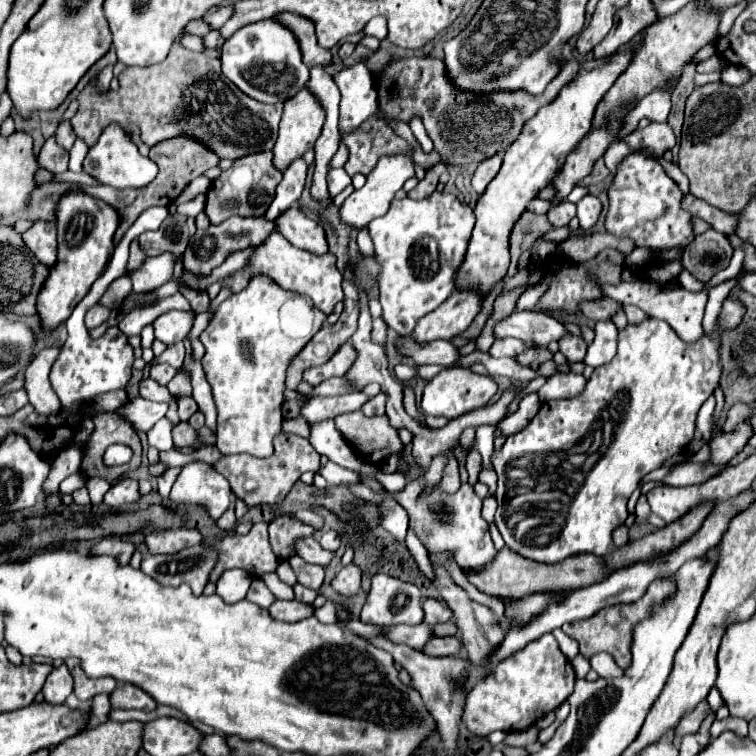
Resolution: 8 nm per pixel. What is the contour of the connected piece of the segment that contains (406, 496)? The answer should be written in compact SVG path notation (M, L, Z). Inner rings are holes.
M435 456L431 460L429 470L423 476L407 482L405 488L395 494L387 492L387 490L377 494L377 492L369 490L365 484L357 484L357 486L349 484L349 490L355 498L365 500L375 506L379 506L385 498L391 496L397 504L401 504L405 508L405 512L409 516L409 528L419 536L419 540L423 542L427 552L431 552L431 554L453 552L461 570L483 568L485 564L493 562L497 550L489 536L489 524L481 516L481 498L473 492L473 486L469 486L469 484L461 484L461 488L455 494L441 492L437 486L441 482L445 464L447 464L447 456ZM425 488L431 488L431 492L425 494Z

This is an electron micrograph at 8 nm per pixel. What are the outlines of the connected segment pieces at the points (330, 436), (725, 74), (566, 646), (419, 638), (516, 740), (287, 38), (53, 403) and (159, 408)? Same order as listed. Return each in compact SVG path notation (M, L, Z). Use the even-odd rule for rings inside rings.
M319 420L319 422L311 422L309 424L309 444L313 444L313 448L321 454L327 456L331 462L349 468L349 470L357 470L363 476L367 476L365 484L369 488L375 488L377 492L383 490L383 486L379 482L373 480L373 476L381 470L381 466L373 466L373 464L365 464L363 460L357 460L357 456L351 452L349 444L341 438L341 432L337 432L337 428L333 426L333 420Z
M727 64L719 74L721 74L721 82L727 82L731 86L741 86L751 78L751 72L747 68L735 64Z
M557 628L557 630L553 632L553 636L555 636L555 640L559 642L561 652L563 652L569 660L573 660L573 658L575 658L575 654L579 652L579 648L577 648L577 640L569 638L565 632L561 632L561 628Z
M417 624L417 626L389 626L385 628L385 636L395 644L407 644L409 648L421 650L433 634L431 626Z
M531 726L527 730L521 730L521 732L511 732L507 734L507 738L503 740L503 746L521 746L525 748L527 744L533 744L537 742L537 728Z
M275 18L259 20L239 28L221 46L223 74L247 96L265 104L277 104L293 98L309 80L309 68L301 60L299 42L289 28Z
M43 348L35 360L25 370L25 392L29 396L29 402L41 416L57 414L61 408L57 394L53 392L49 384L49 370L59 356L59 348Z
M137 398L137 400L129 400L117 412L121 416L125 416L135 430L149 432L153 428L153 424L167 414L167 410L169 410L167 406L169 404L157 404L157 402L149 402L149 400Z

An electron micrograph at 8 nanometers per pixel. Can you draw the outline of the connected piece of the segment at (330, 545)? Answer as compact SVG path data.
M323 530L319 542L321 542L321 546L323 546L325 550L331 550L331 552L335 552L335 550L339 548L339 544L341 544L339 536L337 536L333 530Z

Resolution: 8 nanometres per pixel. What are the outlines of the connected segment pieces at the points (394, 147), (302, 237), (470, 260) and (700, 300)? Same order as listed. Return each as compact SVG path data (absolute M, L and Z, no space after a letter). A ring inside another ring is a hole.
M381 116L369 118L343 140L347 140L347 146L349 146L349 160L345 164L345 170L349 176L359 172L367 176L377 164L377 158L385 154L401 152L411 156L411 150L405 144L405 140L393 136L393 130L383 122Z
M295 206L287 208L281 216L277 216L275 220L277 230L297 248L303 248L311 254L325 254L327 252L327 240L325 240L325 232L323 228L307 218L305 214L301 214Z
M631 50L615 52L605 58L603 64L593 70L579 70L573 82L565 84L557 98L543 106L531 120L525 122L517 140L509 146L503 156L503 166L495 180L489 184L485 194L479 198L475 206L475 228L469 240L469 250L463 266L457 272L457 288L479 288L481 292L489 292L491 286L507 274L509 268L509 234L517 218L525 212L529 200L537 196L541 188L553 180L567 154L579 144L579 140L589 132L591 120L597 104L605 96L605 92L615 84L617 76L629 66L633 58Z
M631 280L631 282L621 282L621 284L605 284L605 294L621 304L635 304L639 306L645 314L665 320L671 326L675 326L675 332L685 340L697 340L703 336L703 310L707 302L707 292L687 292L683 288L679 290L661 290L657 284L645 282L645 280Z

